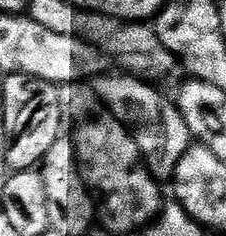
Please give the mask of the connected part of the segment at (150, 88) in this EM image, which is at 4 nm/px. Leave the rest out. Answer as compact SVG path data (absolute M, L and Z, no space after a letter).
M104 74L94 77L93 87L103 107L111 112L131 131L137 142L143 161L147 163L155 179L160 182L170 181L183 155L193 146L193 137L185 118L181 118L179 107L170 95L162 96L154 83L148 82L134 74L111 76Z

